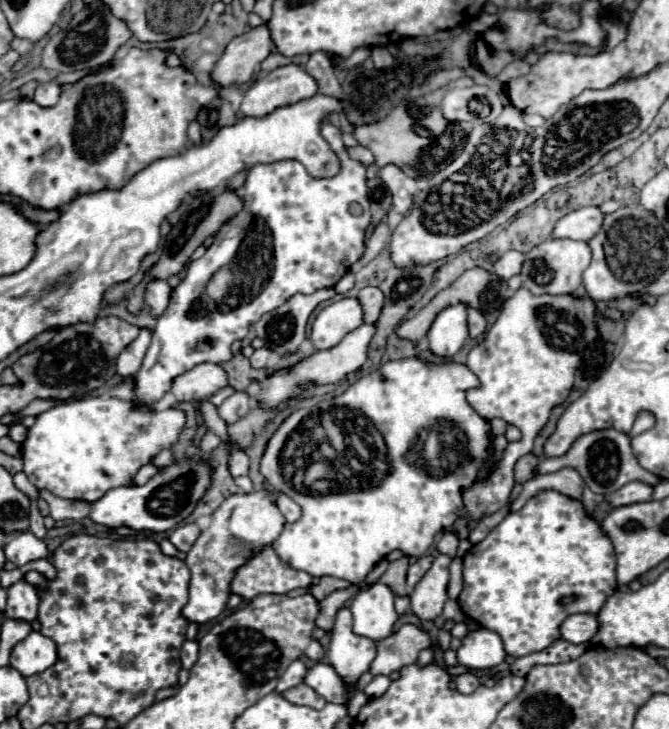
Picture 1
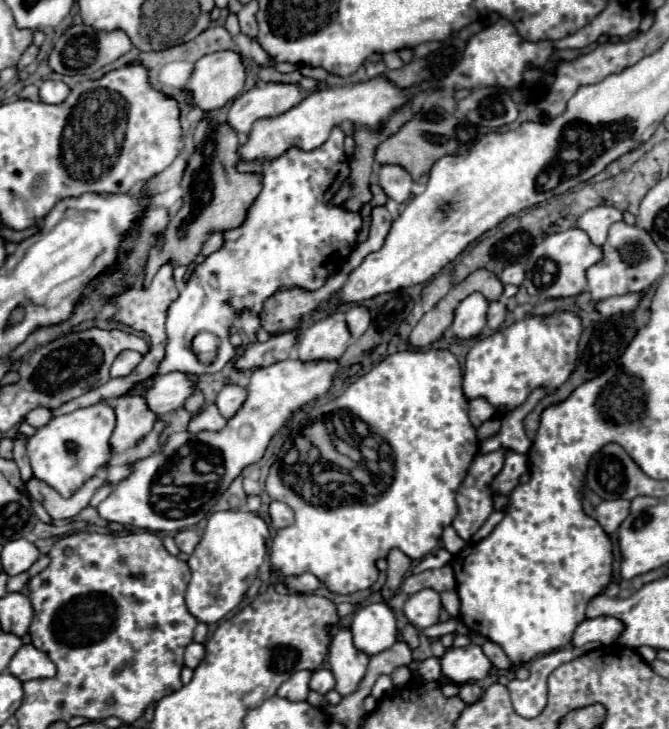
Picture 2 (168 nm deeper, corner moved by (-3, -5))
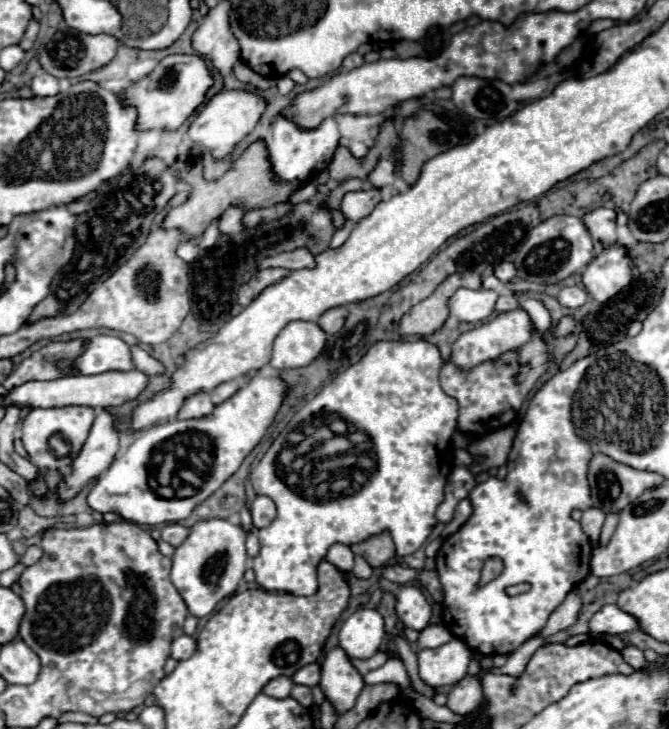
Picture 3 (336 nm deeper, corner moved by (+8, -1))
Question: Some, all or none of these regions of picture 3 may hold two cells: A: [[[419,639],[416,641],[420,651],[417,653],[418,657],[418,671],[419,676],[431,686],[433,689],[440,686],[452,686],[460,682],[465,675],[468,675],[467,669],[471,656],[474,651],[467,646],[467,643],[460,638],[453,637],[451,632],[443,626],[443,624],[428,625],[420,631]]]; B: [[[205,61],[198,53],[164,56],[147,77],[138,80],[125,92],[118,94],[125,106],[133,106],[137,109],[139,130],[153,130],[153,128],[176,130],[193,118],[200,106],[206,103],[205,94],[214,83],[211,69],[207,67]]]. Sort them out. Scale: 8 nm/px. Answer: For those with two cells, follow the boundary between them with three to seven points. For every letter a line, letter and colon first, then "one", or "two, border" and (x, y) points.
A: two, border (454, 637), (437, 647), (420, 649)
B: one

